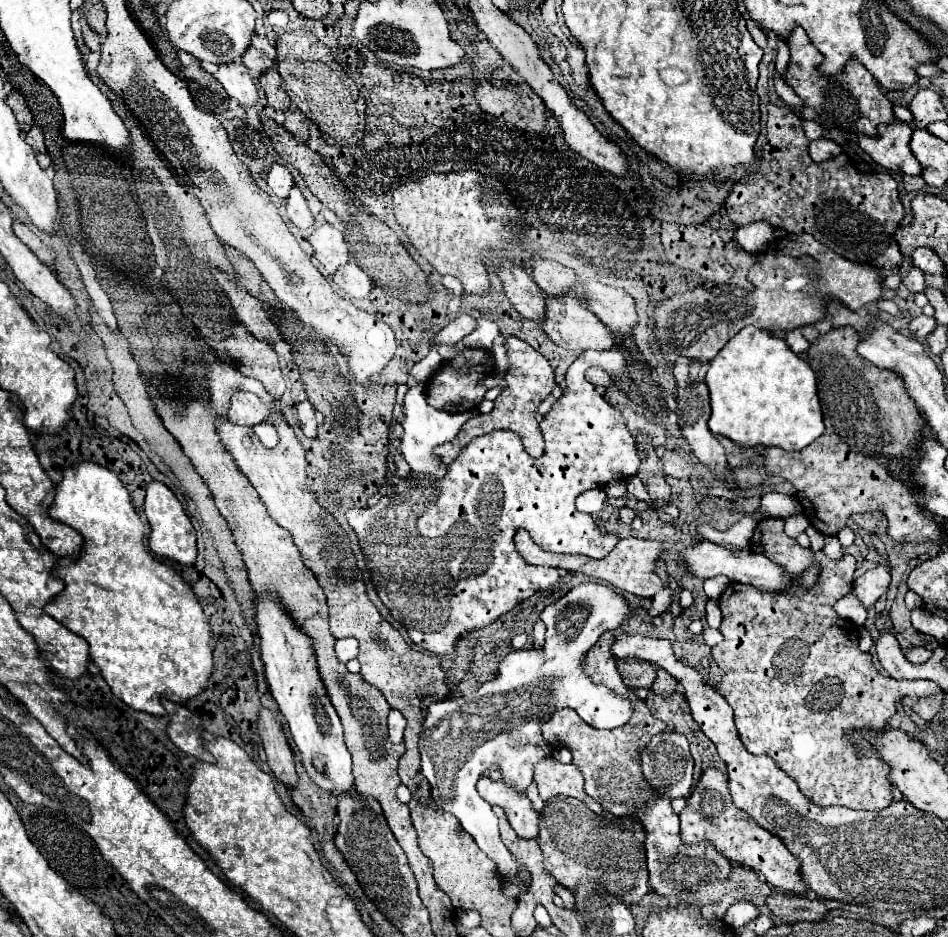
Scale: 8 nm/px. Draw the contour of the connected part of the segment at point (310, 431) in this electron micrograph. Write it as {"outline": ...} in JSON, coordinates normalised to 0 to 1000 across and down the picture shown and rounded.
{"outline":[[[316,429],[312,433],[312,438],[314,438],[314,453],[316,453],[319,461],[323,465],[333,465],[335,450],[333,450],[333,442],[331,442],[331,433],[327,429]]]}

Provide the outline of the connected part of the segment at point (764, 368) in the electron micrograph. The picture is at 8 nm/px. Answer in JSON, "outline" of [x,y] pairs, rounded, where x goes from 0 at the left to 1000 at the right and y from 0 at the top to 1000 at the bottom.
{"outline":[[[787,348],[772,363],[768,363],[768,367],[749,386],[745,410],[749,416],[751,433],[751,442],[747,448],[749,461],[753,465],[764,465],[772,470],[781,478],[821,476],[827,480],[846,480],[869,461],[859,395],[831,371],[827,361],[814,359],[808,352]]]}

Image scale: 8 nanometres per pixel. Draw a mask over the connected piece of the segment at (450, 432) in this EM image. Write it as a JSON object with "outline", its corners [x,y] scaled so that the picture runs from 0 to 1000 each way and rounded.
{"outline":[[[437,410],[432,412],[432,416],[426,423],[426,463],[422,467],[422,485],[424,489],[430,493],[430,497],[435,499],[435,504],[447,504],[447,506],[458,506],[458,508],[468,508],[470,499],[466,497],[466,493],[456,485],[460,476],[468,474],[470,470],[477,470],[489,450],[494,450],[500,444],[500,440],[487,440],[487,442],[475,442],[475,440],[466,440],[460,438],[456,433],[449,431],[447,425],[447,412],[445,410]]]}

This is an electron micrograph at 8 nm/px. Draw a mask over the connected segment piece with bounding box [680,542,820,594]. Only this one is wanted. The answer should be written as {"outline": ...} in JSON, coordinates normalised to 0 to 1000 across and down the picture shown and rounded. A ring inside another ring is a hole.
{"outline":[[[738,578],[738,581],[732,581],[730,585],[722,587],[717,591],[719,600],[726,604],[726,608],[734,615],[734,617],[751,617],[751,615],[757,615],[757,613],[764,613],[768,615],[772,621],[781,621],[781,623],[789,623],[789,625],[795,625],[800,628],[802,632],[814,632],[814,634],[825,634],[825,632],[831,632],[835,628],[835,623],[840,621],[846,630],[854,630],[863,615],[865,615],[865,604],[863,602],[857,602],[852,608],[848,608],[842,617],[835,617],[833,613],[829,613],[829,608],[816,600],[812,600],[808,593],[804,591],[797,591],[797,589],[791,589],[789,585],[785,587],[770,587],[770,585],[764,585],[759,581],[751,581],[751,578]]]}

